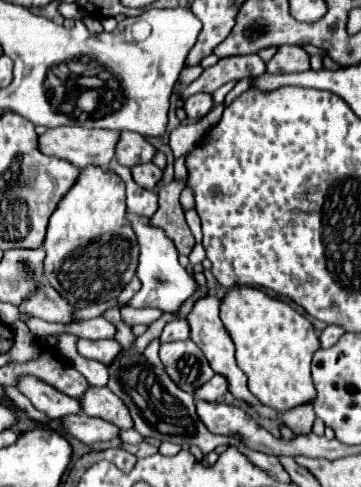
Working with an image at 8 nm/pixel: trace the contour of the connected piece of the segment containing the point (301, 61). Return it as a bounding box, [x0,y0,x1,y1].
[267,45,309,73]

